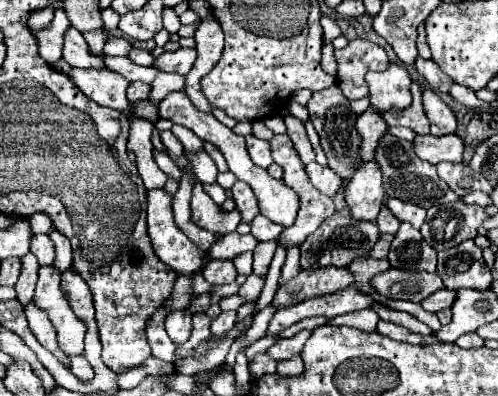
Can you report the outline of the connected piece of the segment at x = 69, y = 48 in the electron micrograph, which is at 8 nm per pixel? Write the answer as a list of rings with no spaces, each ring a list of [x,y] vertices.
[[[68,27],[64,33],[64,47],[62,47],[62,59],[72,65],[72,67],[96,67],[102,69],[104,67],[104,57],[92,57],[88,53],[88,45],[82,37],[80,31],[76,31],[74,27]]]

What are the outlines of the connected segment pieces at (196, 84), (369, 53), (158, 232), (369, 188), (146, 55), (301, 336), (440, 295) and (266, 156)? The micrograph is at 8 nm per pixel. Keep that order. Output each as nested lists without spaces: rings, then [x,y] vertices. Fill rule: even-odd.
[[[210,15],[210,17],[206,17],[206,19],[200,21],[200,25],[198,25],[198,29],[194,33],[194,39],[196,39],[198,59],[196,59],[194,67],[190,69],[190,73],[186,75],[186,87],[184,87],[184,91],[192,99],[194,107],[198,107],[204,113],[212,113],[212,105],[200,93],[200,79],[206,73],[210,73],[210,69],[220,61],[220,55],[222,55],[222,49],[224,49],[222,27]]]
[[[362,39],[350,41],[344,49],[336,49],[334,57],[338,61],[336,83],[350,101],[368,95],[368,85],[364,81],[368,71],[382,71],[390,63],[380,45]]]
[[[152,189],[148,191],[148,235],[154,245],[156,255],[160,261],[164,261],[168,267],[172,267],[176,273],[194,273],[202,267],[204,255],[198,249],[198,245],[182,233],[182,229],[174,223],[174,211],[172,211],[172,195],[164,189]]]
[[[376,161],[364,163],[346,187],[346,205],[350,207],[352,217],[374,221],[382,203],[384,203],[382,171]]]
[[[134,45],[128,57],[130,57],[134,63],[138,63],[138,65],[154,65],[152,49],[140,49],[138,45]]]
[[[300,331],[300,333],[296,333],[296,335],[290,337],[290,339],[282,337],[278,343],[274,343],[274,345],[268,349],[268,355],[274,357],[276,361],[288,359],[288,357],[292,357],[292,355],[296,355],[296,353],[302,351],[302,347],[304,347],[304,343],[306,343],[308,337],[310,337],[310,331]]]
[[[440,289],[440,291],[432,293],[432,295],[428,295],[428,297],[422,301],[422,307],[424,307],[426,311],[432,311],[432,313],[436,313],[436,311],[440,311],[440,309],[446,309],[446,307],[450,307],[450,305],[454,303],[454,299],[456,299],[454,295],[456,295],[456,291]]]
[[[246,135],[246,147],[248,147],[252,161],[258,167],[268,167],[272,163],[272,149],[268,147],[268,141],[258,139],[254,135]]]

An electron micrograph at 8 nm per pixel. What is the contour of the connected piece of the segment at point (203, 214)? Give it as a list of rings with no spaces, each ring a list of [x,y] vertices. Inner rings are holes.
[[[198,181],[194,185],[190,213],[192,213],[192,223],[196,223],[200,229],[210,231],[210,233],[226,235],[226,233],[236,231],[236,225],[240,223],[238,209],[234,209],[230,213],[222,213],[220,207],[204,193],[204,189]]]

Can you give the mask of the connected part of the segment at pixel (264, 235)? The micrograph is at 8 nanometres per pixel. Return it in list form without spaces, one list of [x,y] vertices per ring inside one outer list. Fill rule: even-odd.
[[[256,215],[252,219],[252,235],[260,241],[270,241],[270,239],[278,239],[278,235],[284,231],[284,227],[272,223],[270,219],[266,219],[264,215]]]

